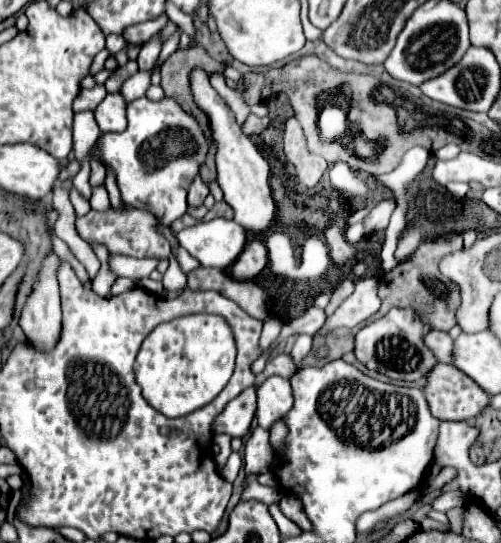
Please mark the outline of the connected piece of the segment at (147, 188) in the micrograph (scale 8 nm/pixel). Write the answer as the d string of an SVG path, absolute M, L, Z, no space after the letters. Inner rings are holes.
M140 97L128 105L126 131L102 133L88 159L102 161L114 171L116 185L126 205L144 209L164 225L170 225L188 209L188 185L192 183L192 177L200 175L210 143L212 139L202 131L198 119L186 113L172 97L160 101Z

